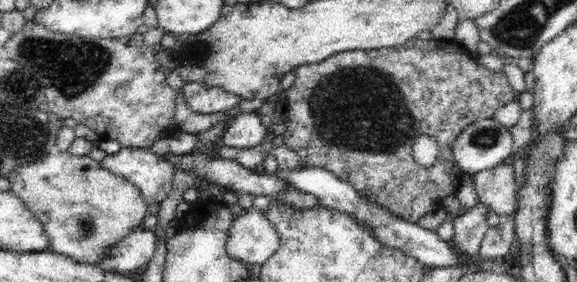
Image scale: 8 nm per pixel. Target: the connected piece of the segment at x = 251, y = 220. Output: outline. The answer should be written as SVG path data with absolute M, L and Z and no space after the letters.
M252 207L233 219L225 248L226 253L232 258L237 258L238 261L261 266L273 256L273 253L277 252L279 241L277 229L269 222L269 218L264 212Z

